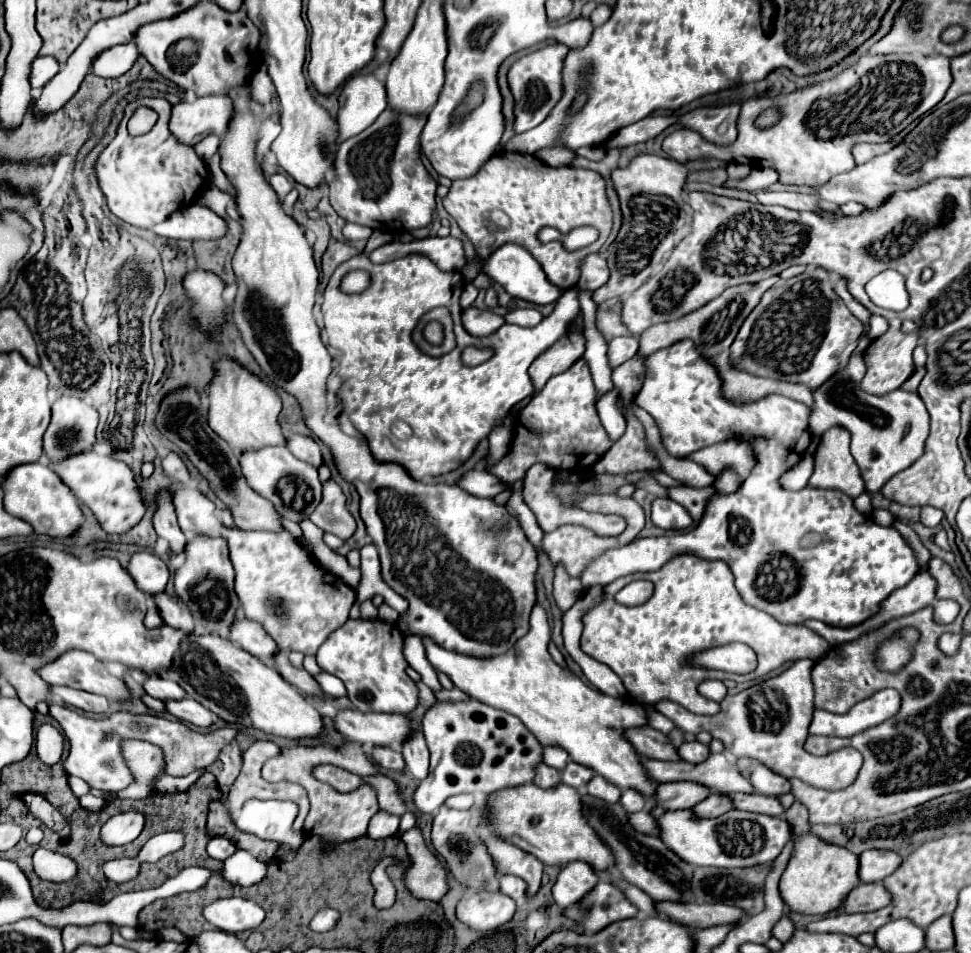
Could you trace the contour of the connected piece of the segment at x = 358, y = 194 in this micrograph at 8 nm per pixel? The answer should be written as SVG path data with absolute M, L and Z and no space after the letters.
M387 107L371 127L339 145L329 199L345 221L391 233L397 233L399 227L411 231L431 223L439 183L421 161L419 137L425 123L427 113L411 115Z

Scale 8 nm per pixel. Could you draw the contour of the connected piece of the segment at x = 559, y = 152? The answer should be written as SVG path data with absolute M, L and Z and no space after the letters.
M563 145L541 149L536 155L541 161L551 167L565 167L565 165L571 165L573 159L577 157L575 151L563 147Z

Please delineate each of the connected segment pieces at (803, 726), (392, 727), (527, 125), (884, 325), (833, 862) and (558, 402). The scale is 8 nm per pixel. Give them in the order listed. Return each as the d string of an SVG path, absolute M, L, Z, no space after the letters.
M809 659L795 661L777 677L767 679L757 687L745 689L737 695L727 695L721 703L721 713L713 717L695 715L673 701L659 701L655 709L661 715L669 717L685 733L709 731L715 739L721 739L725 749L731 751L735 757L753 757L787 779L801 779L807 785L829 791L845 789L855 781L863 763L863 757L857 750L847 747L824 757L816 757L803 749L813 715L813 665L815 663Z
M341 709L333 721L343 737L361 745L399 747L411 733L411 725L403 715L355 713L355 709Z
M561 43L547 45L543 49L537 49L521 59L517 59L511 69L507 71L507 81L509 89L515 99L515 133L529 131L537 127L555 107L555 103L561 97L561 69L563 69L563 59L567 55L569 47Z
M873 315L871 317L871 337L875 339L875 337L881 337L885 331L889 329L889 323L883 319L883 317L877 317L877 315Z
M795 801L787 813L785 819L789 821L793 833L797 835L793 855L787 863L787 869L783 871L779 889L783 901L791 907L791 911L805 913L805 915L827 915L831 911L837 911L849 891L861 883L857 871L859 871L859 857L853 855L847 849L841 849L837 845L829 845L825 841L819 841L815 835L809 835L809 821L807 821L807 807L799 801Z
M579 359L565 373L551 377L545 389L523 407L509 451L495 465L485 465L485 471L497 475L499 481L511 489L513 483L519 481L535 463L545 463L559 471L575 471L575 467L591 469L613 445L605 427L601 425L595 403L597 389L593 385L591 371L587 361Z

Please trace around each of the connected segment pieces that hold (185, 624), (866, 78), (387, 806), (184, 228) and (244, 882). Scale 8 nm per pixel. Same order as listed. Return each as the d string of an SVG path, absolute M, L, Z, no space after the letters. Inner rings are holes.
M159 593L159 597L153 597L155 607L159 609L159 615L163 617L163 623L181 629L183 633L191 633L193 631L193 619L191 613L187 609L187 605L183 605L183 601L175 595L167 595L167 593Z
M865 55L857 59L849 69L841 71L837 77L807 85L803 89L797 89L793 93L783 93L775 97L755 97L743 103L737 129L739 137L733 145L721 147L707 139L703 139L697 131L691 129L677 129L675 133L667 135L663 141L665 153L679 161L693 161L693 159L705 159L705 157L717 157L727 163L749 163L755 167L773 167L779 173L779 183L783 185L807 185L807 187L821 187L831 177L851 171L855 167L855 159L851 155L851 149L855 143L885 143L899 135L905 127L909 127L915 119L931 111L947 93L953 77L949 71L949 59L947 57L923 57L923 55ZM767 107L779 107L783 111L783 119L771 127L771 129L757 129L755 119L757 115Z
M379 775L379 777L369 777L367 779L375 789L377 789L377 797L379 797L379 807L387 813L395 813L395 815L403 815L407 811L407 805L399 793L399 785L385 777L385 775Z
M191 205L175 211L167 221L153 227L157 235L177 237L177 239L217 239L227 231L225 219L215 215L211 209L201 205Z
M237 851L233 857L223 861L223 869L219 871L223 879L241 887L249 887L263 881L265 873L267 873L267 863L257 861L247 851Z

